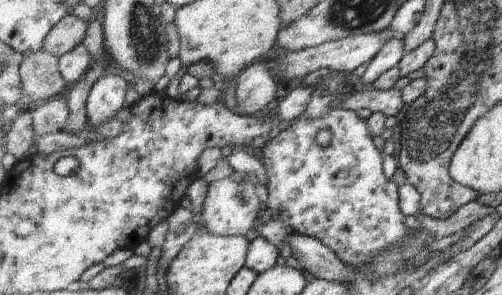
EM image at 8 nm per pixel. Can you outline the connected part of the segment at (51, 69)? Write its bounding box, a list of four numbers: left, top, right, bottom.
[20,51,67,108]

